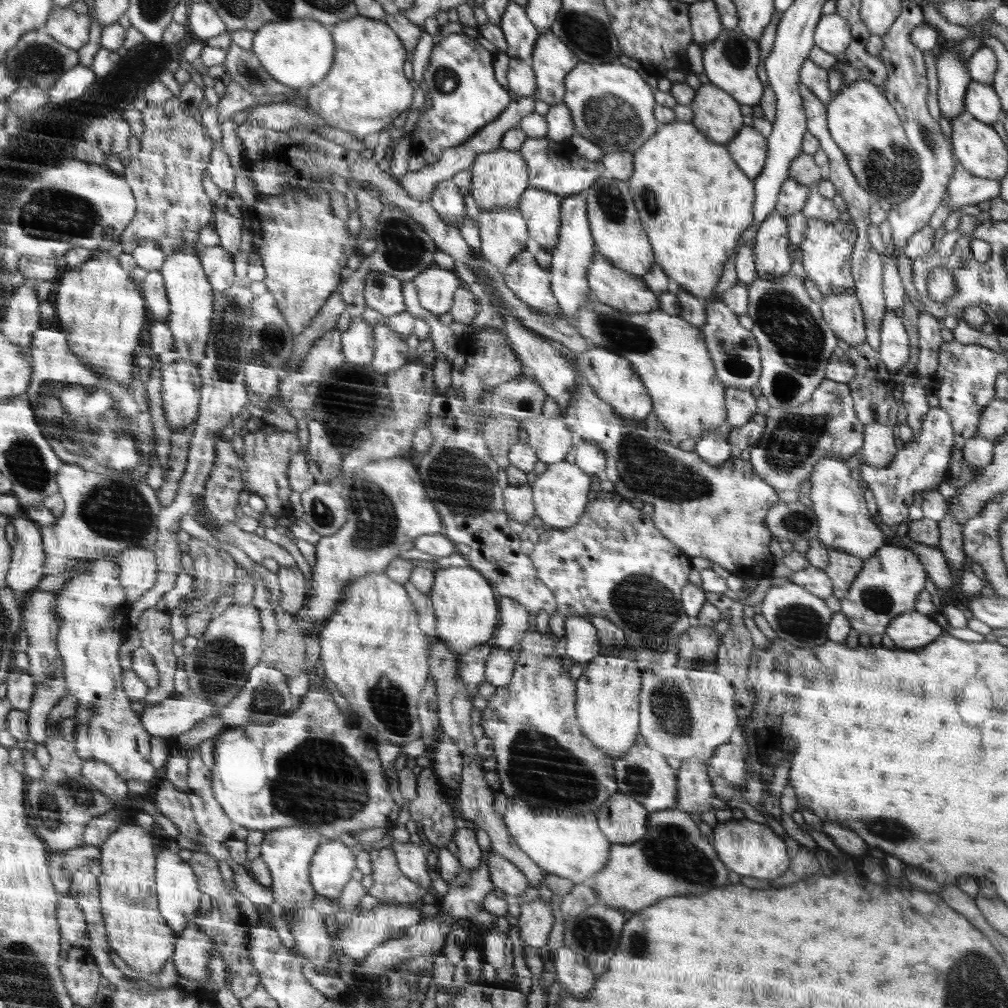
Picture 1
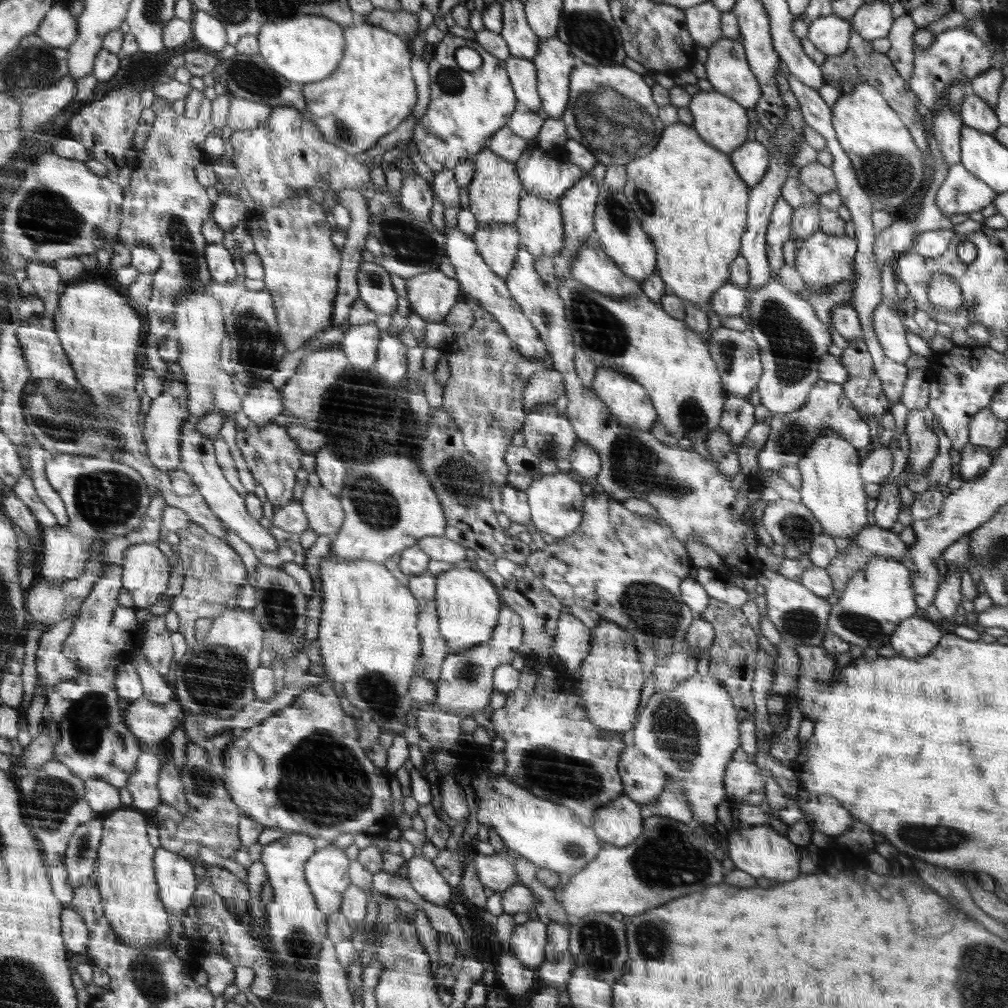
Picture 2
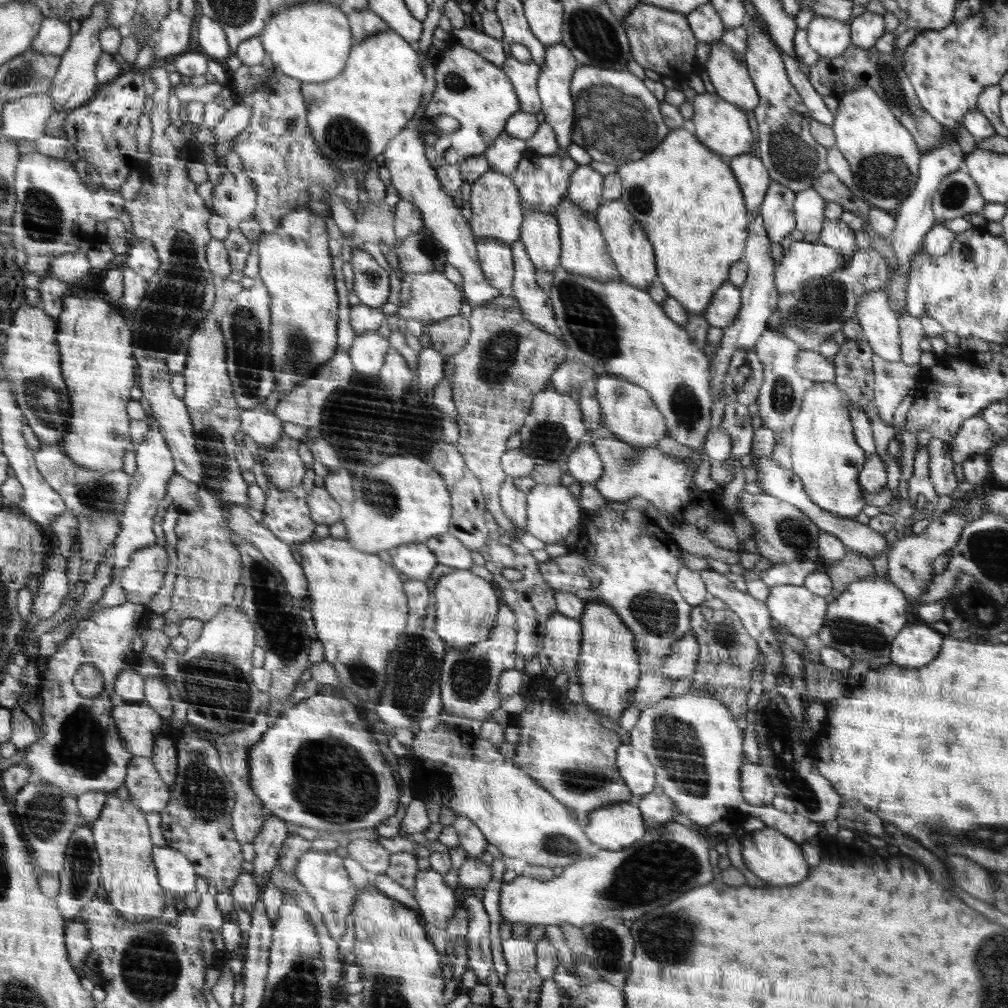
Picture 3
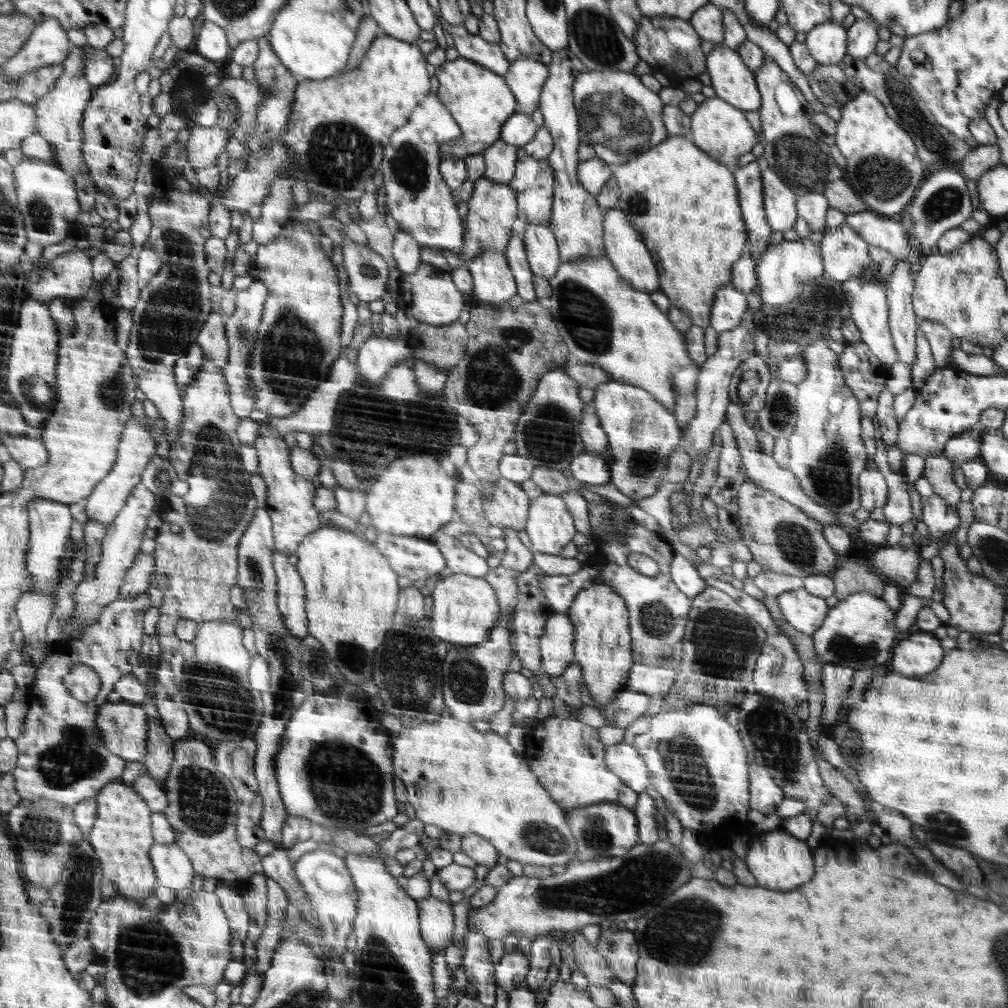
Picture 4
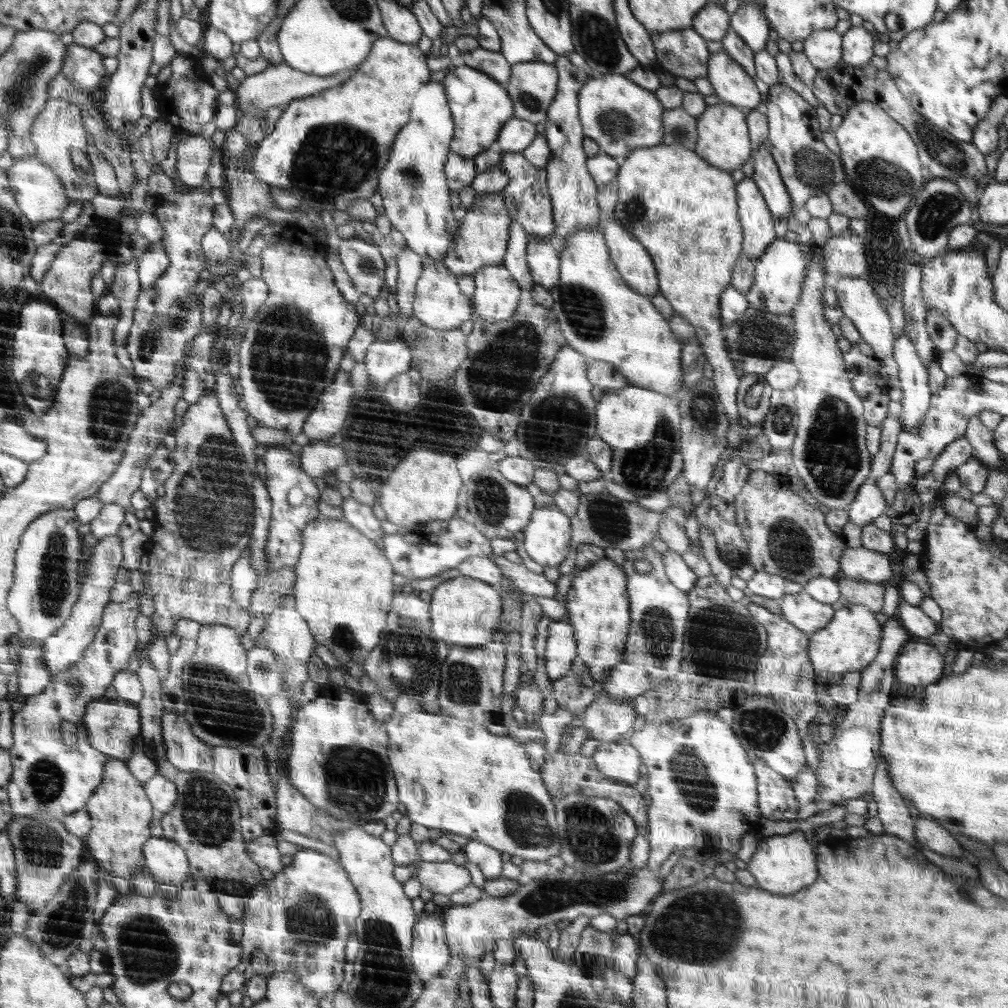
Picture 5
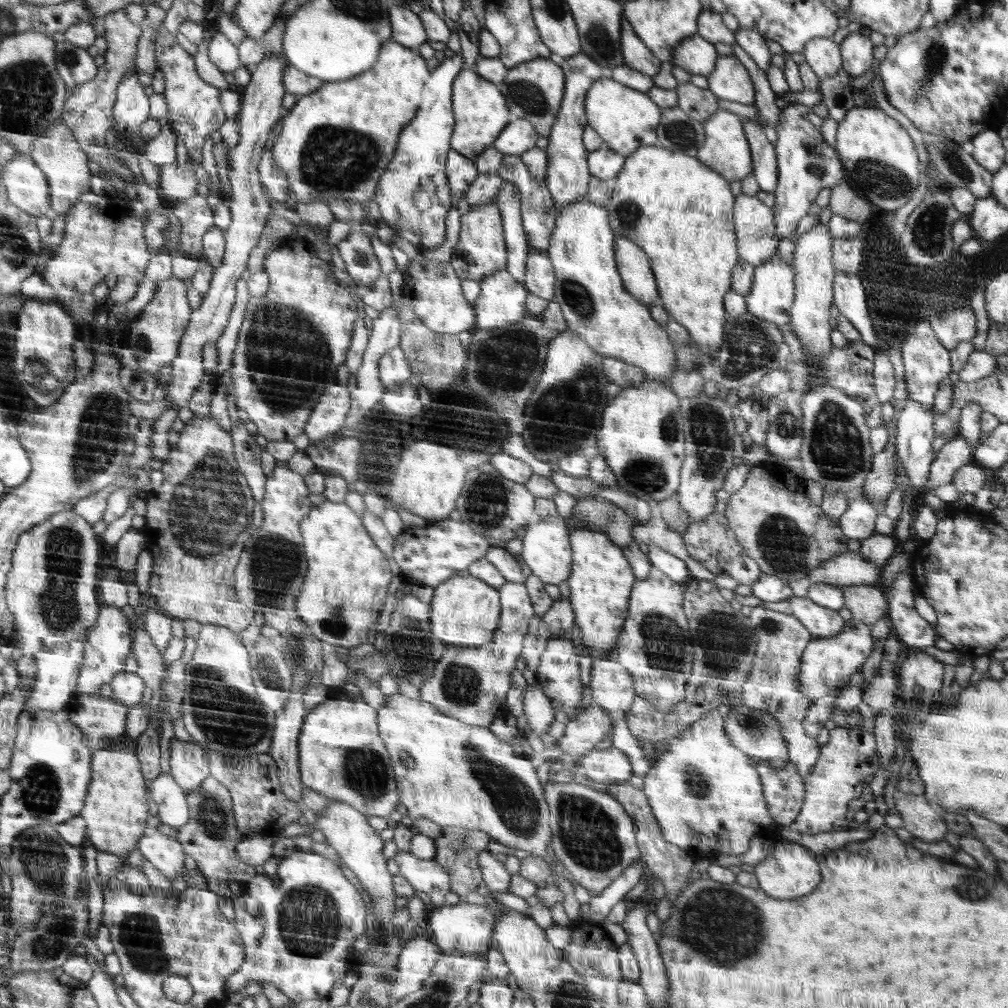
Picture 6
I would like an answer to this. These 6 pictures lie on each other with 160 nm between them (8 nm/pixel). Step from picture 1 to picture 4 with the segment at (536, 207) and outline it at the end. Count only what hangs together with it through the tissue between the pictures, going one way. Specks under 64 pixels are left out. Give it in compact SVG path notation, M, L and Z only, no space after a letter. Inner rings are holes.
M522 224L525 248L528 252L530 268L536 277L552 279L561 266L558 260L557 237L553 229L546 225Z

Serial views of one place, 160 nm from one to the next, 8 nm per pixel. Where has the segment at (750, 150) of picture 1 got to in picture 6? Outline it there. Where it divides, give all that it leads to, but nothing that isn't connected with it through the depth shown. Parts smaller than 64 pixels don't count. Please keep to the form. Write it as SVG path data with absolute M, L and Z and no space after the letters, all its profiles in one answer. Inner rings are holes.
M742 193L734 207L737 224L739 258L754 267L767 261L777 250L779 238L775 235L773 210L757 197Z

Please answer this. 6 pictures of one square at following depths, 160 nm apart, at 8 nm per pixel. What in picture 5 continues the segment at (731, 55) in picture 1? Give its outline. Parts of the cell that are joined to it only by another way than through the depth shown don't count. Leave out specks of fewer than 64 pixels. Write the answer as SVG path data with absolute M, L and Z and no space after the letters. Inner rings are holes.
M724 50L710 55L707 78L722 102L747 111L760 104L760 92L754 80Z

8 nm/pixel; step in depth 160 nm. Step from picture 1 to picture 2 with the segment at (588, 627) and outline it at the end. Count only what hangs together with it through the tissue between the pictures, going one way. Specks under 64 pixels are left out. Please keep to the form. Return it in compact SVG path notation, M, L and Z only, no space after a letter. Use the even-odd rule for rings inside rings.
M564 611L559 616L557 633L553 638L553 649L564 662L567 672L580 667L588 656L591 633L591 630L573 614Z

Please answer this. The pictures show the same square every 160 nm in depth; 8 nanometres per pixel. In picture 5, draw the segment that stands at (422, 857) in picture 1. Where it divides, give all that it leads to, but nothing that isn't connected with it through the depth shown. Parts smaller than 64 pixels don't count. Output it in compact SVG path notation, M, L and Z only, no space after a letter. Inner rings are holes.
M437 909L432 914L424 913L414 928L413 969L415 975L424 983L436 977L450 959L449 946L446 944L442 910Z

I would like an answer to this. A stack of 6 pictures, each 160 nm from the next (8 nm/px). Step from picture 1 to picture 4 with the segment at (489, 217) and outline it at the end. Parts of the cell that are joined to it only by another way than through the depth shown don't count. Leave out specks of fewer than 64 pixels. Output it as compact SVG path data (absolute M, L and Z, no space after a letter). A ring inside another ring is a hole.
M484 251L468 264L473 278L473 294L483 303L501 307L517 295L517 281L503 252Z

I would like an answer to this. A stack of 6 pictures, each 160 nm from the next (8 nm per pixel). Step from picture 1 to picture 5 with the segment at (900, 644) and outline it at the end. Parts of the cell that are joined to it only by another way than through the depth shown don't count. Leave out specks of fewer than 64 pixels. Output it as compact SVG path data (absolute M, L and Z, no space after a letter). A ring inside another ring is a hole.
M910 639L896 659L895 678L906 692L934 684L942 676L944 658L929 642Z

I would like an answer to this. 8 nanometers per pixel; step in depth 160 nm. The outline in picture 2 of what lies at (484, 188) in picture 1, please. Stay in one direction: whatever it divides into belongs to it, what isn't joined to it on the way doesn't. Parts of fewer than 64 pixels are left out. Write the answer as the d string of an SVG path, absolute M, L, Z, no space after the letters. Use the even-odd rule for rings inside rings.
M484 148L475 155L475 173L467 186L469 192L469 209L477 220L478 228L488 228L493 224L512 224L518 220L518 202L522 192L522 181L517 165L494 151Z

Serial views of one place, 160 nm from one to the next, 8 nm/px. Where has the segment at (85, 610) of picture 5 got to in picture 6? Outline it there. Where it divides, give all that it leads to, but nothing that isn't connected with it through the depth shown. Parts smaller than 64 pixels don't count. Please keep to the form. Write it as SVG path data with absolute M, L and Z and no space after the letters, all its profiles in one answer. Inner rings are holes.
M80 639L70 643L62 643L52 649L44 649L44 652L34 654L38 670L25 710L31 713L36 711L56 712L68 707L68 702L74 697L77 688L77 678L84 666L84 654L86 640Z

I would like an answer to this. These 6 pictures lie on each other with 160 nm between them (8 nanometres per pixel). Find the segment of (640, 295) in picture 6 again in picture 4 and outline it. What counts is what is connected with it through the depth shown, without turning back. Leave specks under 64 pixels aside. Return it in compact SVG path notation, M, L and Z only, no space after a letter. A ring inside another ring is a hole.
M614 206L612 209L604 211L604 241L605 254L612 261L617 272L625 277L625 280L639 291L654 292L658 288L658 270L654 266L654 259L644 244L643 236L638 234L630 220L621 209Z

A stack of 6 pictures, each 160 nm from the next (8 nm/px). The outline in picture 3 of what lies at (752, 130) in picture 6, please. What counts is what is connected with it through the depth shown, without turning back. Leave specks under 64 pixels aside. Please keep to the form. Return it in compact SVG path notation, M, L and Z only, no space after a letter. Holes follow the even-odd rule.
M771 181L759 212L771 242L781 243L794 230L794 192Z

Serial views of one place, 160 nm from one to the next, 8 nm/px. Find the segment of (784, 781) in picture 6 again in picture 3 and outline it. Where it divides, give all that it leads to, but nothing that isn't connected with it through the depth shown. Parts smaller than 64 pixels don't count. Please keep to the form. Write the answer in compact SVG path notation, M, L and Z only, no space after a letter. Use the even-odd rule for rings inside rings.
M746 761L741 771L742 794L753 806L770 806L777 792L768 773L760 766Z

